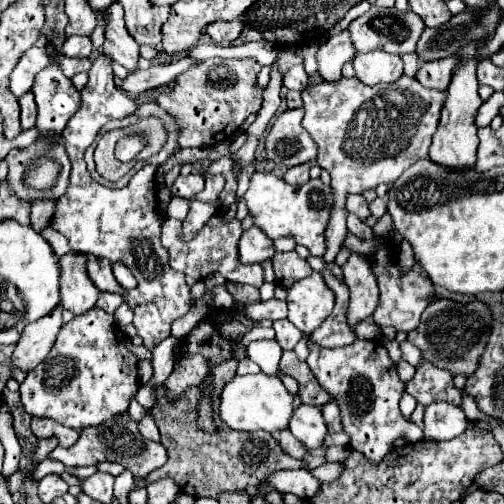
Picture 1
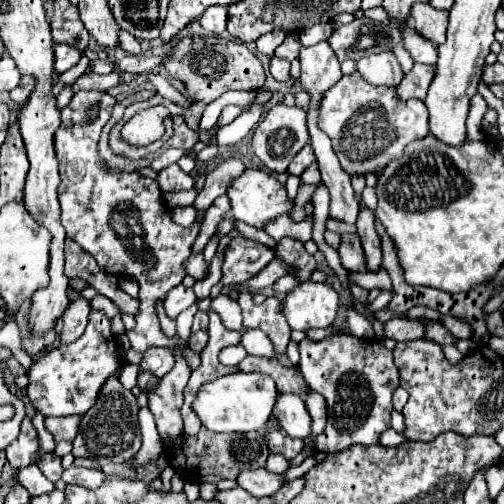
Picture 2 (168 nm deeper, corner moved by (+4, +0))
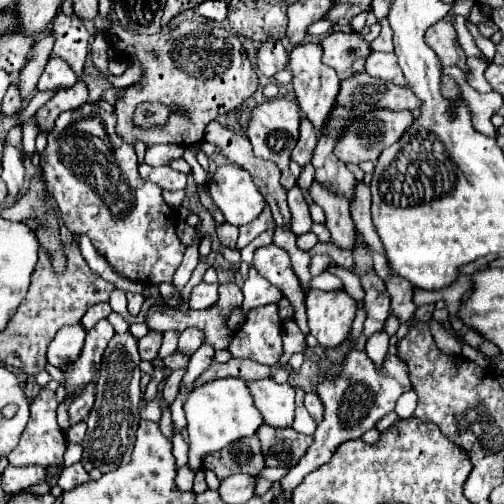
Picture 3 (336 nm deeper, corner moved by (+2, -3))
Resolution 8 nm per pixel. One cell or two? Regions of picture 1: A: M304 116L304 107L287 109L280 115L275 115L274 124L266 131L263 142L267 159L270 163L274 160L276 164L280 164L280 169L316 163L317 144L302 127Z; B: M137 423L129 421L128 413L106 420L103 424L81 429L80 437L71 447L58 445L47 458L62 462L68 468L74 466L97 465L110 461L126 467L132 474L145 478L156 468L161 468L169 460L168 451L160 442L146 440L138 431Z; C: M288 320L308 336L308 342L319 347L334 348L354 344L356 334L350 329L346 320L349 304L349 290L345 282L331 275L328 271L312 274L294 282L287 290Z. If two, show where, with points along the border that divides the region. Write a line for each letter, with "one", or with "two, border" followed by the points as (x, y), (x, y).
A: one
B: one
C: two, border (322, 273), (321, 275), (325, 283), (334, 294), (334, 305), (321, 324), (310, 334)

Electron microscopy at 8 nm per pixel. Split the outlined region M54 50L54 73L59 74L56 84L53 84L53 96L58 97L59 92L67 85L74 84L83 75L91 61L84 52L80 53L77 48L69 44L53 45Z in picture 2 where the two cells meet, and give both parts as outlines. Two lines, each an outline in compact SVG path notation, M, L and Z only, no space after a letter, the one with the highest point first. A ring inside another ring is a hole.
M69 44L53 45L54 50L54 73L62 74L70 68L76 66L80 60L80 51Z
M82 52L80 55L81 58L78 61L78 64L70 68L70 70L67 70L66 72L59 74L58 82L56 84L53 84L52 94L53 96L55 96L55 98L58 97L59 92L65 86L72 86L72 84L74 84L74 82L76 82L76 80L86 72L88 66L91 65L91 61L88 59L84 52Z

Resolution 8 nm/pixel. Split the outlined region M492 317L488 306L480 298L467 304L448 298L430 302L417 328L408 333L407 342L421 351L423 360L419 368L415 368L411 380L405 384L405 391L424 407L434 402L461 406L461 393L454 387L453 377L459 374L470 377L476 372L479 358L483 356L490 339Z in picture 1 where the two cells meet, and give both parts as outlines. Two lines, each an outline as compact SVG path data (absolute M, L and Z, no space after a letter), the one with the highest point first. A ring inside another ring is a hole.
M438 298L428 304L422 313L417 328L408 333L407 342L421 351L423 360L428 360L439 369L449 370L453 377L462 374L470 377L479 365L490 339L493 318L486 304L477 298L473 302L456 302Z
M422 360L419 368L415 368L415 374L405 384L405 391L424 407L434 402L461 406L461 393L454 387L452 374L428 360Z

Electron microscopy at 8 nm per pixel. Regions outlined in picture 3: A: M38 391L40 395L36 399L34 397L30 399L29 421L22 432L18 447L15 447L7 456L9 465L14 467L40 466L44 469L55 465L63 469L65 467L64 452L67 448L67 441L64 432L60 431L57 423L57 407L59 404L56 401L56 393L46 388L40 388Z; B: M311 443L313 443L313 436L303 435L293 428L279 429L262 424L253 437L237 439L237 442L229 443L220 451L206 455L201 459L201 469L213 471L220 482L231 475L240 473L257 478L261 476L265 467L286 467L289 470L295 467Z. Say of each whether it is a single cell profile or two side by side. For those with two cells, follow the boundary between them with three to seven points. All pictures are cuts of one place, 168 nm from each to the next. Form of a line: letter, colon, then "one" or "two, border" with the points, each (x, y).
A: one
B: two, border (256, 434), (261, 446), (265, 466)

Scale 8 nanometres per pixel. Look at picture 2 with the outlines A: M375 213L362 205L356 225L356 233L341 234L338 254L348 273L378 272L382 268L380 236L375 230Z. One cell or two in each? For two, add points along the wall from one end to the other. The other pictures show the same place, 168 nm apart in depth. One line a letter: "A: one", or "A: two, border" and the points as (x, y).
A: two, border (356, 232), (363, 251), (367, 270)

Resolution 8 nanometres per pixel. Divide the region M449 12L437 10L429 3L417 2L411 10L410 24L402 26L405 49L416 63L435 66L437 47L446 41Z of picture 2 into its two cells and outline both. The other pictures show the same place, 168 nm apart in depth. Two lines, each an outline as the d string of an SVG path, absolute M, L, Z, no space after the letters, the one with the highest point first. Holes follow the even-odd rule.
M417 2L411 10L411 27L425 40L434 44L434 47L439 47L446 41L447 24L449 12L437 10L429 3Z
M410 24L402 26L402 41L404 42L405 49L411 54L411 58L416 63L422 63L429 66L435 66L438 60L437 47L434 47L430 41L425 40L413 30Z

